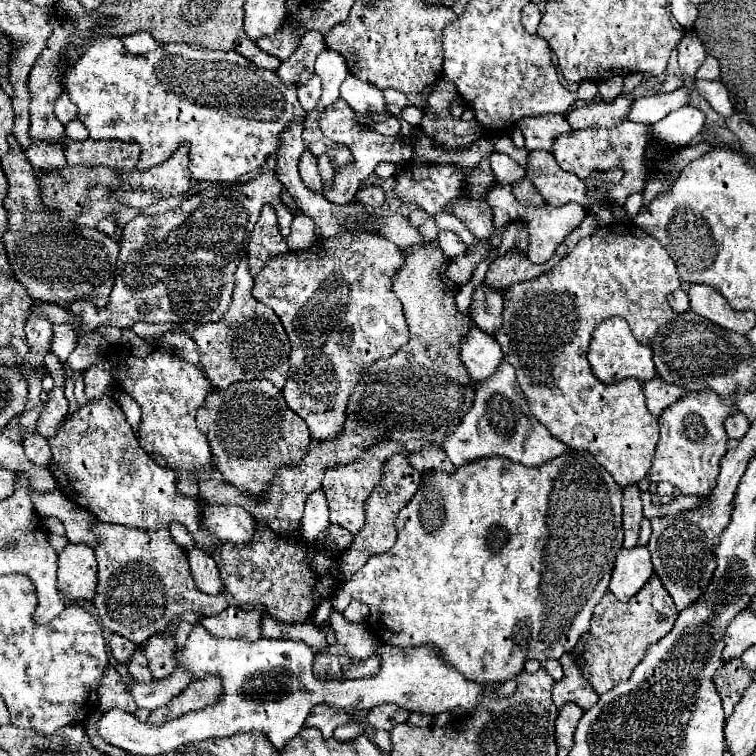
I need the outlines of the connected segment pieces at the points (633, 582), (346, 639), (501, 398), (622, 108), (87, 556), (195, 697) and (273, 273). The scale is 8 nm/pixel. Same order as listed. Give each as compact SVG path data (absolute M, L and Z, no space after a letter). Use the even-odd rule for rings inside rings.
M635 546L631 550L621 548L617 552L615 568L611 574L609 592L613 592L621 602L629 602L641 586L653 574L653 562L645 546Z
M331 612L329 618L331 628L335 630L337 644L343 654L351 660L363 660L369 658L369 650L379 644L375 632L367 624L353 624L343 618L341 612Z
M503 360L499 368L479 384L475 382L475 398L471 410L465 414L457 430L447 436L443 450L455 466L483 458L483 456L505 456L513 462L527 466L541 466L567 452L567 446L545 430L543 424L529 412L527 400L521 394L515 378L515 368Z
M617 96L611 102L591 102L585 104L581 108L573 108L565 114L565 120L569 122L569 126L573 130L581 130L581 128L593 128L593 126L605 126L605 128L613 128L617 124L621 124L631 108L631 102L627 96Z
M67 544L59 554L57 588L65 598L91 600L97 586L97 562L93 548L85 544Z
M205 676L195 678L179 696L175 696L169 704L155 708L149 716L149 724L165 724L173 718L179 718L191 710L201 710L211 706L221 696L221 678L219 676Z
M343 234L337 240L319 238L307 250L277 256L257 276L251 296L273 308L291 342L285 402L309 426L313 440L331 440L341 432L347 400L361 370L407 344L403 308L391 290L391 276L403 262L401 248L379 236Z

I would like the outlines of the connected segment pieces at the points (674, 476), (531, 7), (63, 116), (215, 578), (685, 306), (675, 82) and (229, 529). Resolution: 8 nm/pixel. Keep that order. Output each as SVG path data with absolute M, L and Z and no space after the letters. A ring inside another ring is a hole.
M689 392L679 404L669 406L659 416L661 438L657 442L657 452L651 470L645 480L641 480L639 490L645 492L649 484L669 482L689 496L707 496L719 474L719 462L727 452L727 432L723 420L735 412L733 404L725 404L715 392Z
M529 2L525 8L523 8L523 28L529 32L529 34L533 34L533 36L537 36L537 26L539 26L539 20L541 20L541 12L539 12L539 8L533 4L533 2Z
M63 92L55 104L55 116L61 124L67 124L77 118L77 106L69 100L69 96Z
M201 548L189 550L189 564L191 564L193 580L201 592L213 594L213 596L223 592L223 582L219 578L217 564L207 552L203 552Z
M677 288L675 292L671 292L667 296L667 300L669 300L669 306L671 306L671 310L675 314L683 314L683 312L689 310L689 298L687 298L687 294L681 288Z
M667 76L667 80L663 82L663 86L659 88L659 94L669 94L669 92L673 92L673 90L677 90L677 88L681 88L685 84L685 80L683 78L679 78L679 76Z
M199 504L203 510L203 528L213 536L233 542L237 546L249 544L255 532L257 520L245 512L245 508L235 506L217 506L217 504Z

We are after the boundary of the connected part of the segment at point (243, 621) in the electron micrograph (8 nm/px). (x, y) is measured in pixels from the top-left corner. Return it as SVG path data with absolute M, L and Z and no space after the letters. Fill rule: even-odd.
M235 606L225 608L219 616L209 616L209 618L199 620L199 624L211 636L239 638L239 640L247 640L247 642L253 642L259 638L259 622L261 622L259 610L245 612Z

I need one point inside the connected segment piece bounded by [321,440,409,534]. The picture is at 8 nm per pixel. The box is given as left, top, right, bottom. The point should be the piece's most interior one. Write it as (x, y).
(346, 487)

